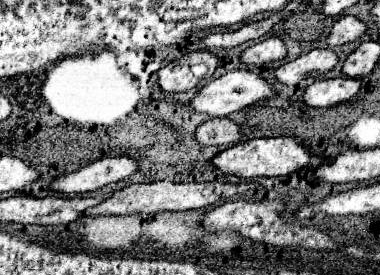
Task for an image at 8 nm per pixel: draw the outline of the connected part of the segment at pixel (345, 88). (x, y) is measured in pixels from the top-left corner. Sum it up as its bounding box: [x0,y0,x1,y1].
[302,77,360,107]

